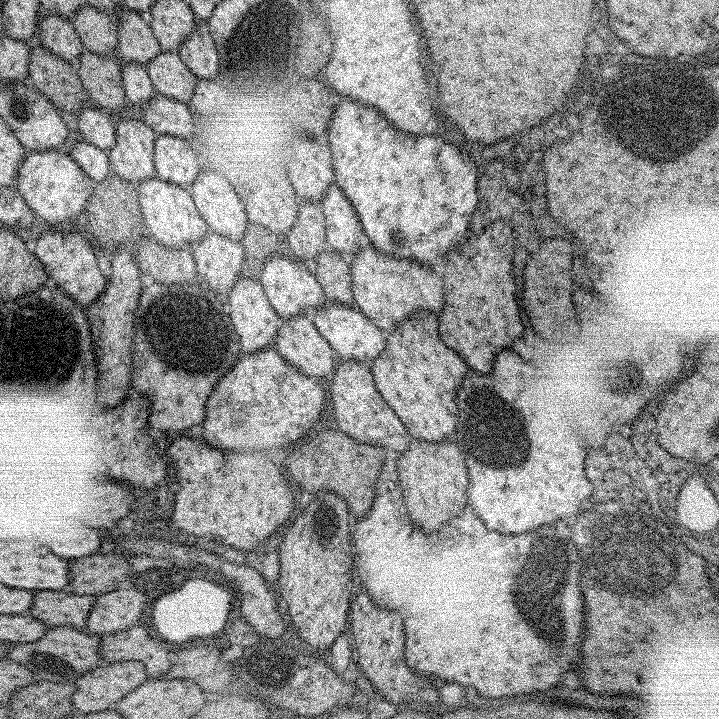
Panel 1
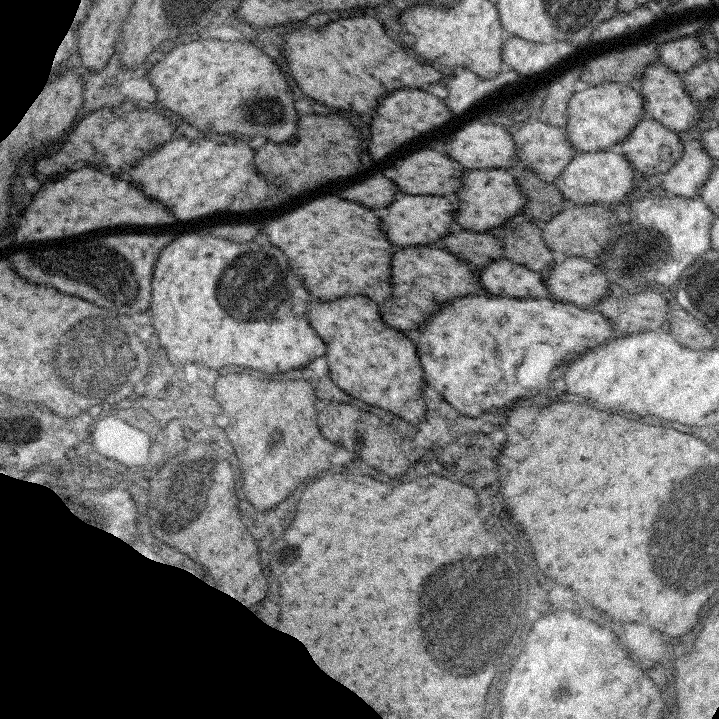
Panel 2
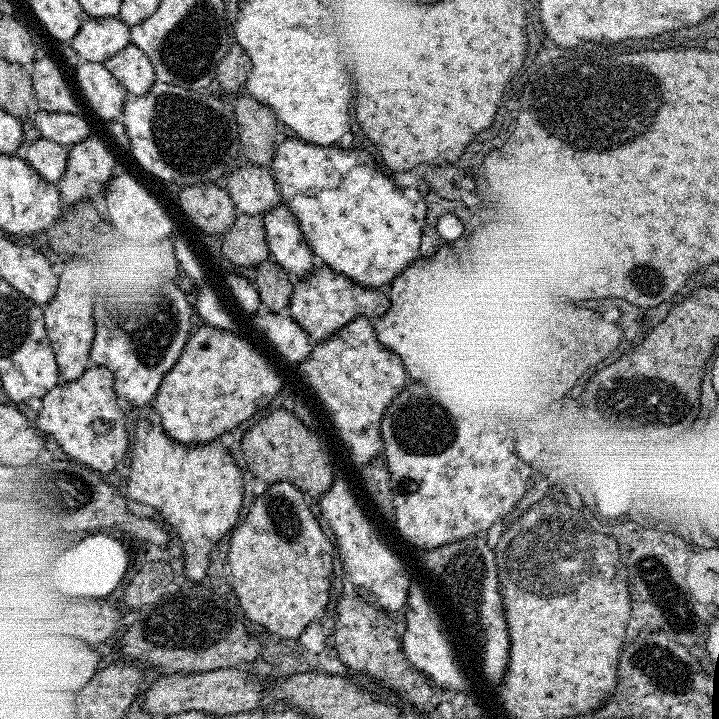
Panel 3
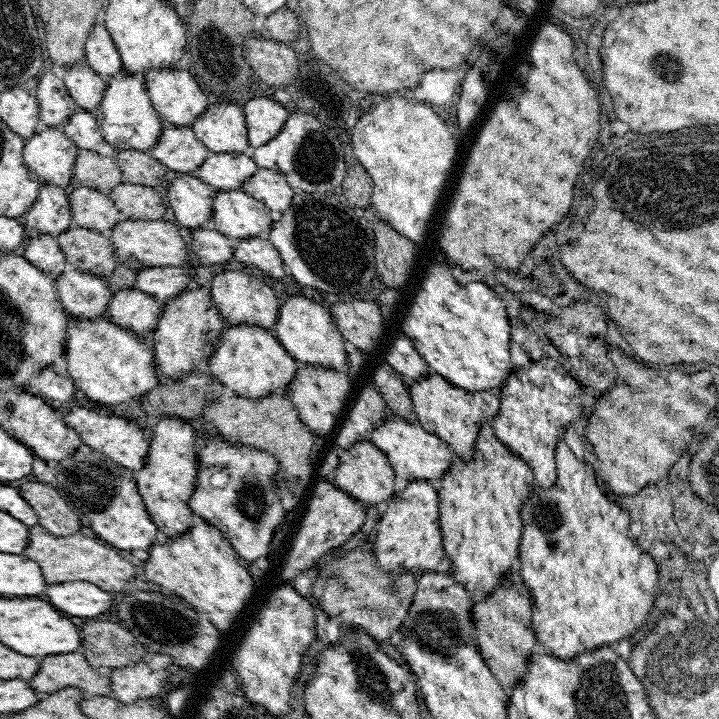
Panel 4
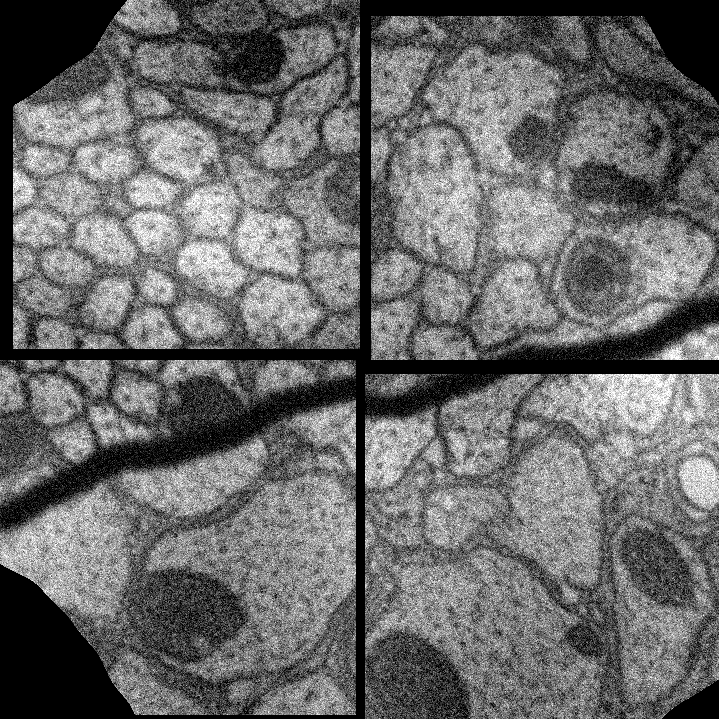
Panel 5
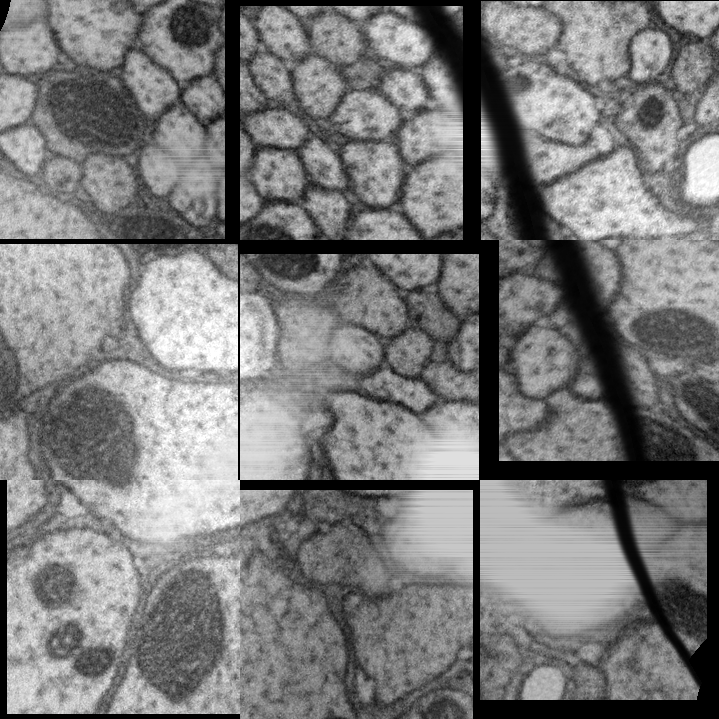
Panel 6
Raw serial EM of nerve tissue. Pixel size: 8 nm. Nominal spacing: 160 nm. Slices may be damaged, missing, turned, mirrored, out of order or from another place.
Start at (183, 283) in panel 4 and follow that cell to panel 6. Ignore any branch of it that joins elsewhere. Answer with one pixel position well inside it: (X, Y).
(364, 115)

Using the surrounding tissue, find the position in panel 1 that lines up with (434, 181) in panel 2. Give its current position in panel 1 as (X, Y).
(315, 361)

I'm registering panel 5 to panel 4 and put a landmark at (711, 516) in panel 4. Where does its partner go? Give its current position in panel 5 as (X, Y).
(644, 516)

